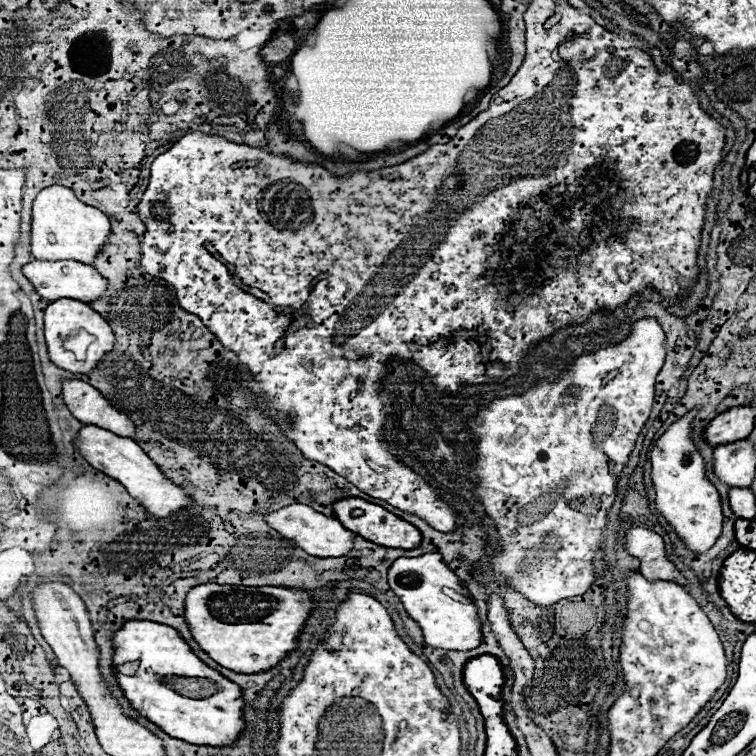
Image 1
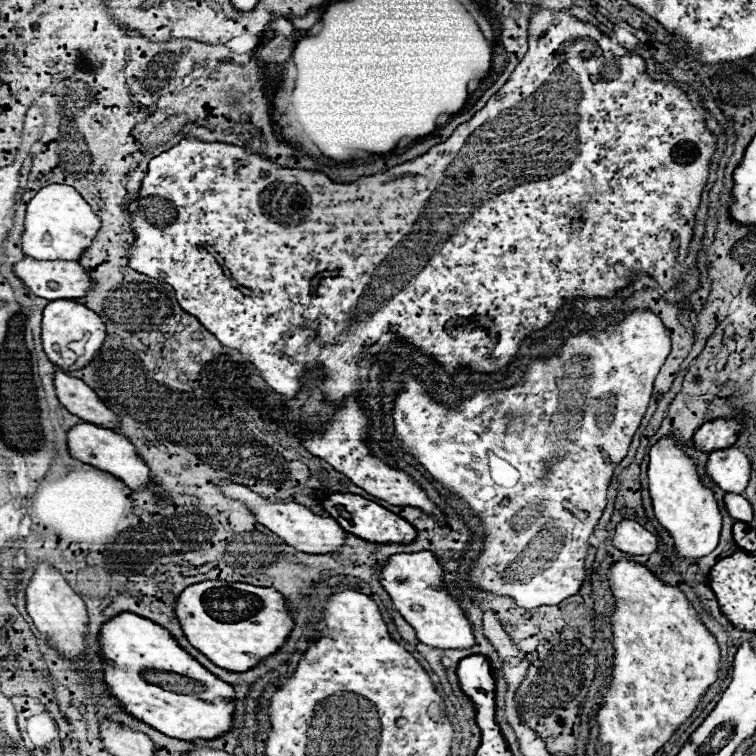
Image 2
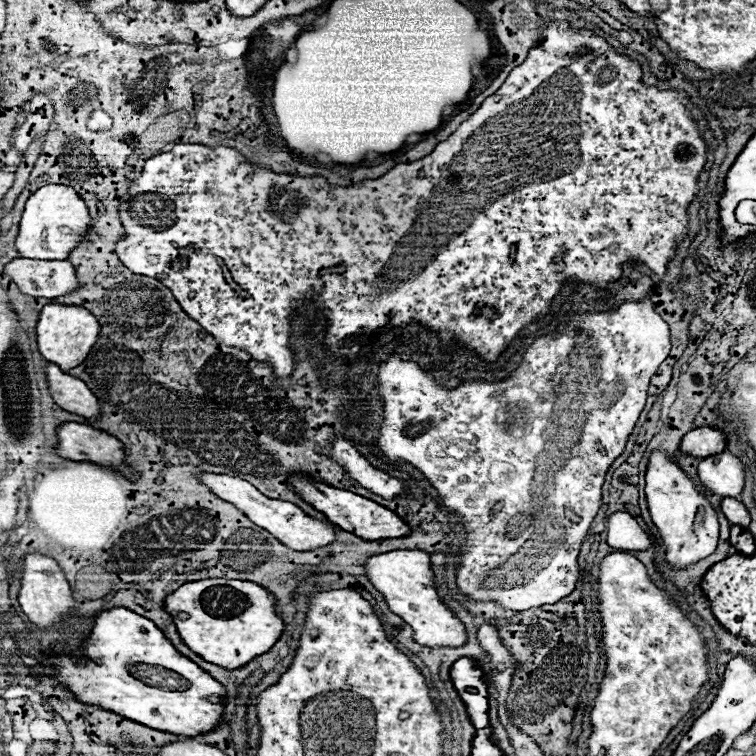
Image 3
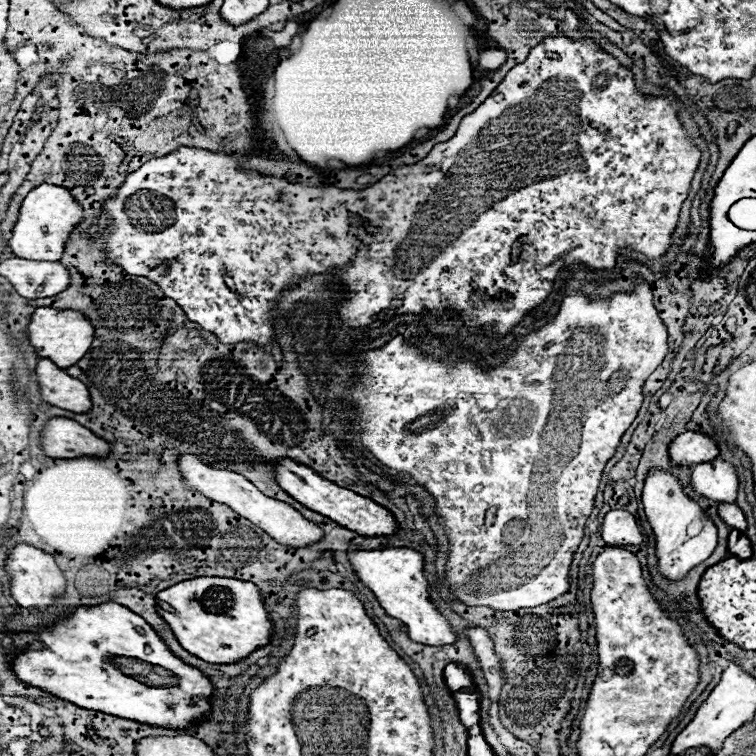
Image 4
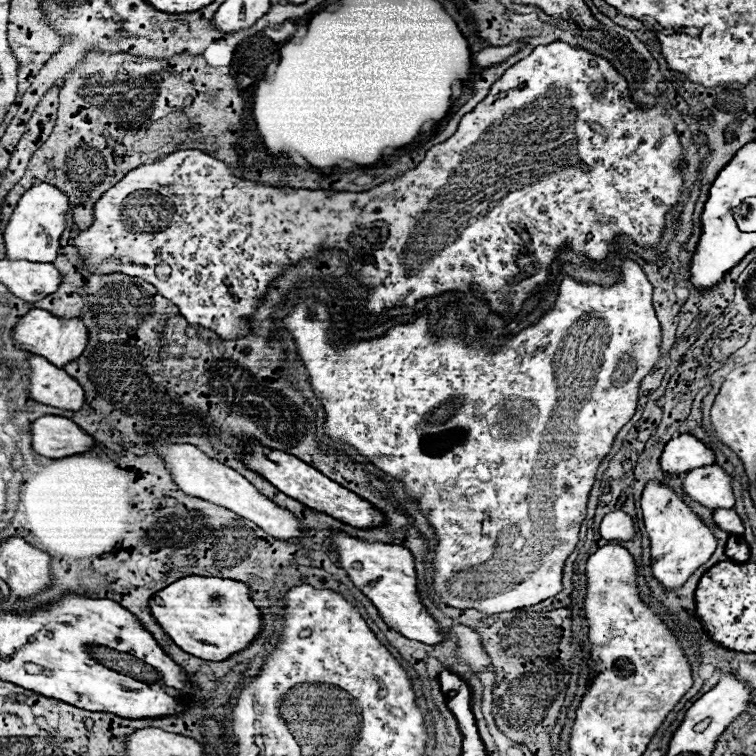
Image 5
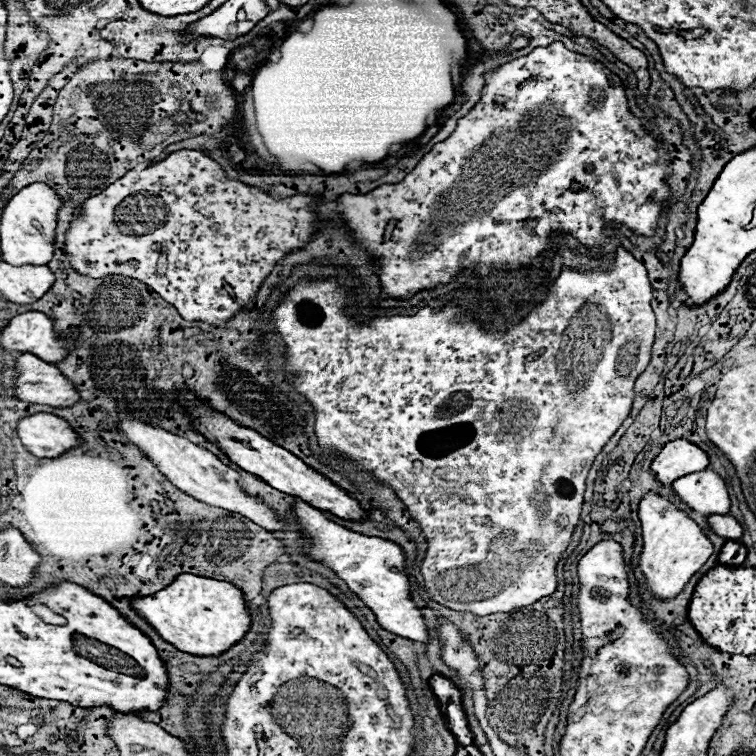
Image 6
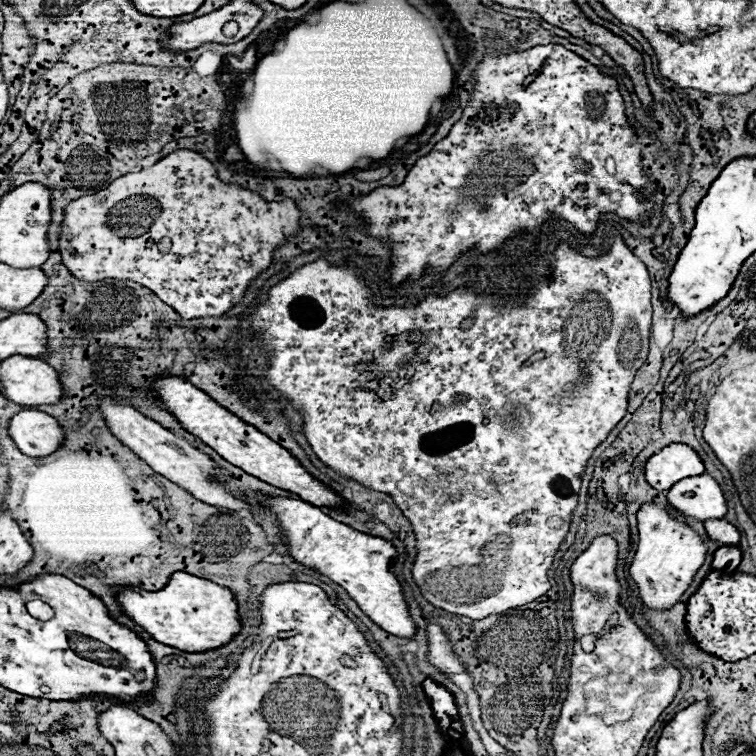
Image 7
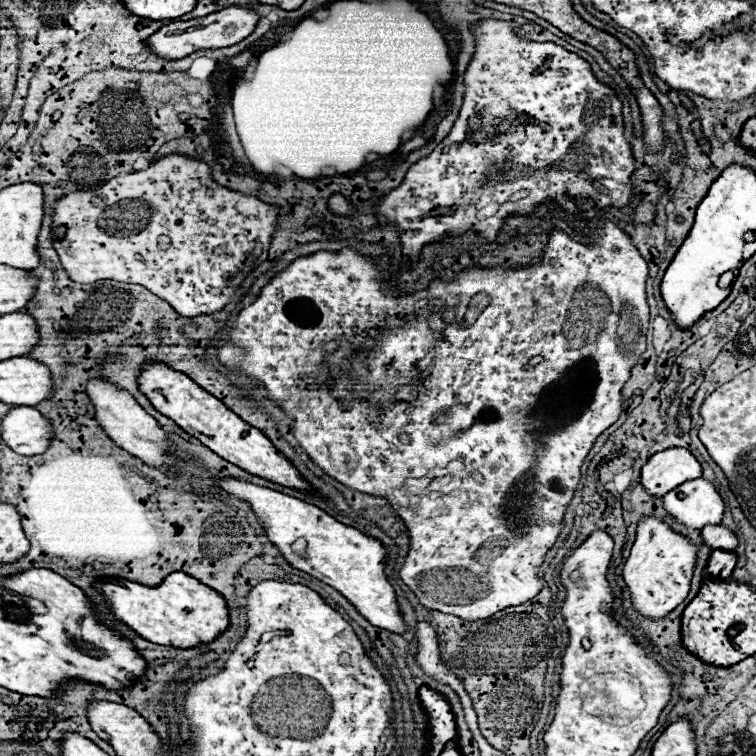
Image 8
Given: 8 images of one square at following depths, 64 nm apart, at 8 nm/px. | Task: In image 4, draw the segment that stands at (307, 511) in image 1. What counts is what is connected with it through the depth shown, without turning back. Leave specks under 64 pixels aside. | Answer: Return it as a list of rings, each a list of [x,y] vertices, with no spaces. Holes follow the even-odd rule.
[[[188,452],[180,454],[178,456],[178,470],[182,474],[184,484],[190,490],[200,492],[202,496],[206,496],[206,498],[210,498],[214,502],[230,506],[234,512],[238,512],[246,520],[260,526],[276,542],[282,542],[282,544],[294,546],[294,548],[304,548],[304,546],[314,544],[314,542],[324,538],[324,532],[316,524],[308,522],[302,514],[298,514],[290,504],[274,500],[270,496],[264,496],[254,484],[250,484],[244,476],[240,476],[240,474],[232,472],[232,470],[220,470],[220,468],[214,468],[210,464],[204,464],[198,454],[188,454]]]

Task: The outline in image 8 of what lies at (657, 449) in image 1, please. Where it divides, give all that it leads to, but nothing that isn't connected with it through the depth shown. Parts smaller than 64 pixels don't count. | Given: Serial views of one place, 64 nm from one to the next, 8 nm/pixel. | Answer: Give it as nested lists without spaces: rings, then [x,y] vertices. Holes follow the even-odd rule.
[[[656,516],[644,518],[638,524],[636,542],[622,570],[622,580],[630,592],[632,608],[648,620],[666,618],[680,602],[686,600],[690,592],[690,578],[696,562],[696,552],[698,552],[696,544],[676,534],[660,518]]]

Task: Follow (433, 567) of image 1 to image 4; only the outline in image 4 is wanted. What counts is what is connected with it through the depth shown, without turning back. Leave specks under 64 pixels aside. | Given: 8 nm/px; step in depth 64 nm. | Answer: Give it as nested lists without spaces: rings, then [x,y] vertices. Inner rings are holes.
[[[350,548],[346,552],[348,562],[358,576],[358,580],[368,586],[380,606],[386,610],[388,616],[400,620],[408,636],[414,642],[426,644],[426,646],[444,646],[454,644],[456,636],[446,622],[444,616],[436,610],[436,606],[428,600],[428,580],[422,574],[422,554],[412,548],[380,548],[380,550],[354,550]]]

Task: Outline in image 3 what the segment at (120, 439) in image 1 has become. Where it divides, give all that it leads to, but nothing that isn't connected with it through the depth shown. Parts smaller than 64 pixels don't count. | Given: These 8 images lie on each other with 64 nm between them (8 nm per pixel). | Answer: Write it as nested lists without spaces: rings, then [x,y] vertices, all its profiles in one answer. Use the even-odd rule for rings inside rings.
[[[62,422],[56,428],[58,444],[54,452],[68,460],[80,460],[80,462],[94,462],[102,466],[124,466],[124,450],[122,444],[116,442],[116,438],[110,438],[110,434],[102,434],[100,430],[94,430],[92,426],[78,424],[78,422]]]

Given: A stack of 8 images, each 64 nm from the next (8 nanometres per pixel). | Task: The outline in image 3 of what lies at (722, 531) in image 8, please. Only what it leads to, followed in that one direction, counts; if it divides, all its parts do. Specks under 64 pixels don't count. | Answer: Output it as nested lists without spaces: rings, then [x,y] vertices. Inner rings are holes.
[[[724,498],[720,506],[722,506],[722,512],[724,512],[724,516],[728,518],[730,524],[748,528],[750,514],[748,514],[748,510],[744,508],[744,504],[738,498]]]

